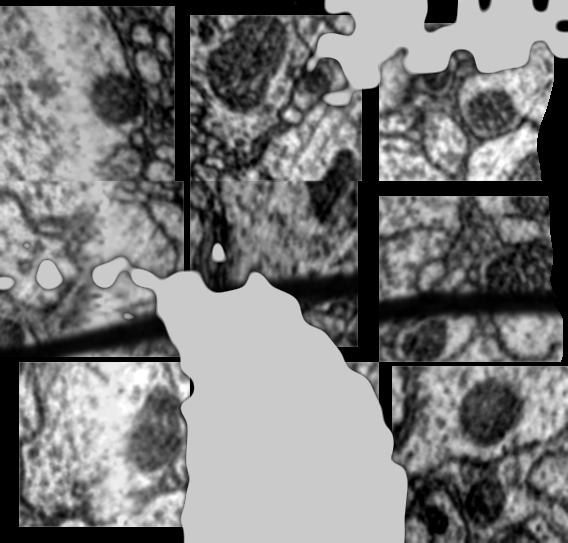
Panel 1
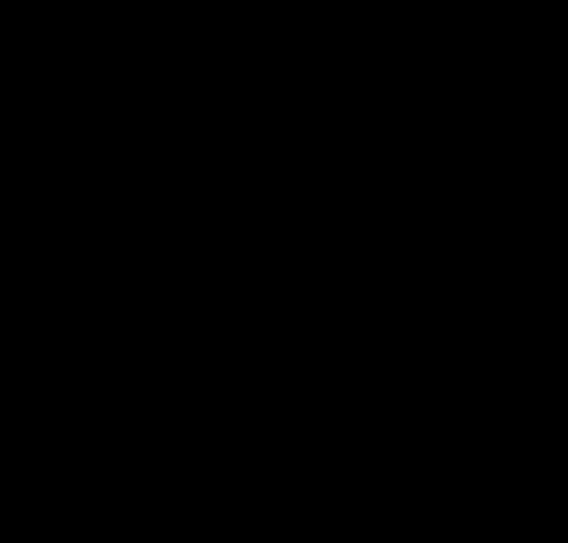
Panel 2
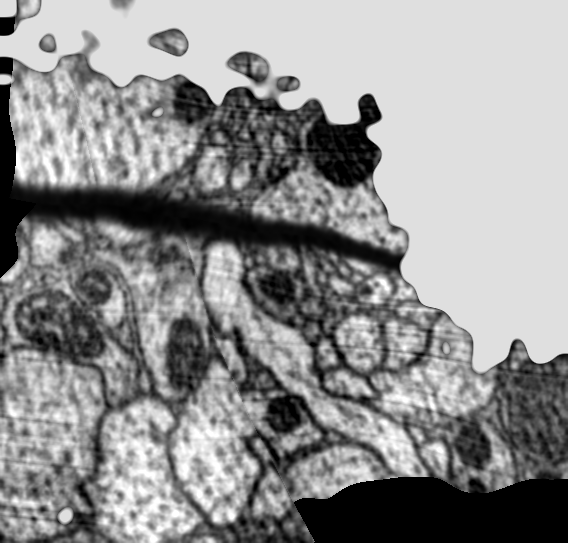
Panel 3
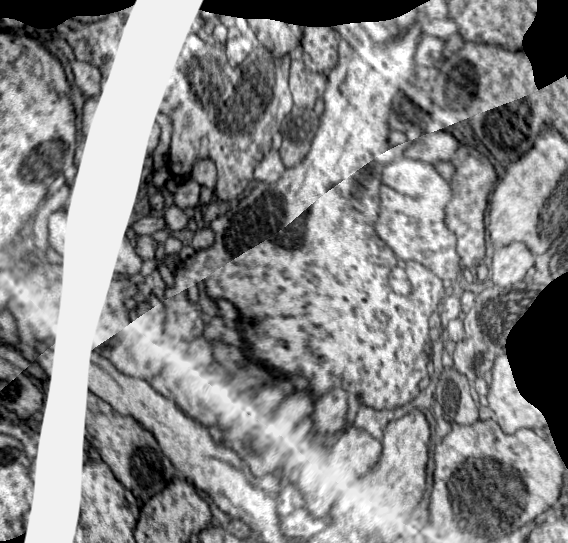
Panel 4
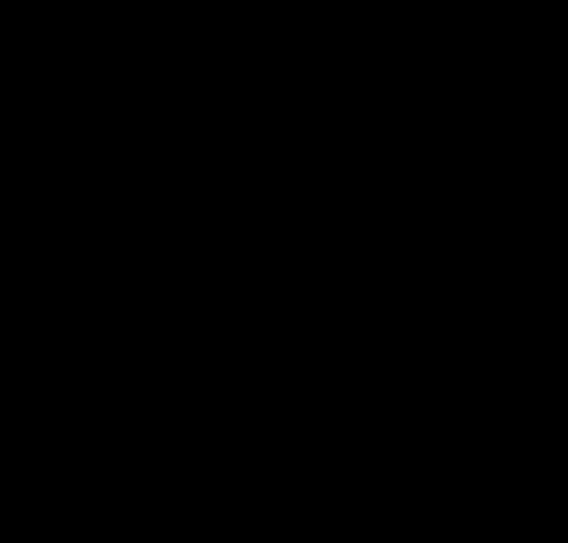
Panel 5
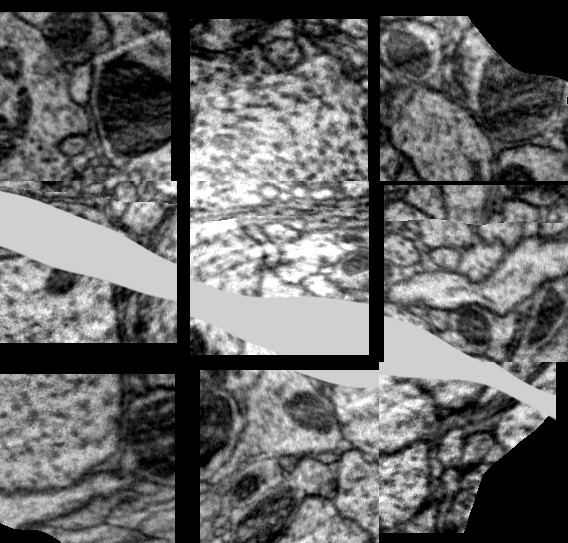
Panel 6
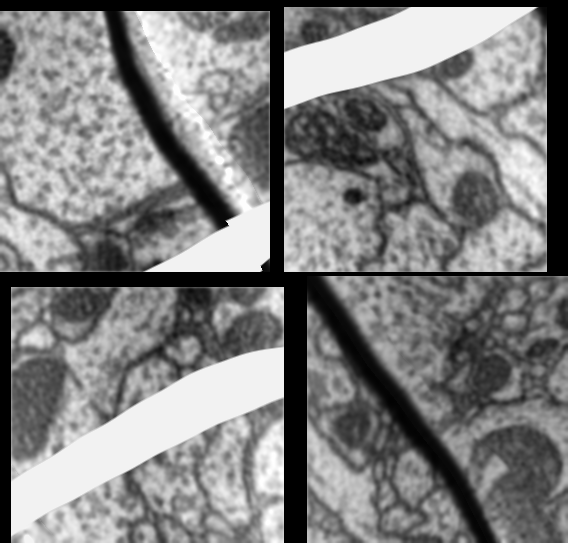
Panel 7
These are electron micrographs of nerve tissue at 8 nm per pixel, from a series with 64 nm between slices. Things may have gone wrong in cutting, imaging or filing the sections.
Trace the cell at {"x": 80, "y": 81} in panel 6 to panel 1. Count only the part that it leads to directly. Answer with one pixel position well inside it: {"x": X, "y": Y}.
{"x": 291, "y": 116}

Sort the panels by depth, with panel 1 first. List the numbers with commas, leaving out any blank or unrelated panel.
1, 4, 7, 3, 6

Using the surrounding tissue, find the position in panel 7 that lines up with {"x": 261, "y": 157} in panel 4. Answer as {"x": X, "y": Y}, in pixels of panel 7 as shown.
{"x": 29, "y": 329}

